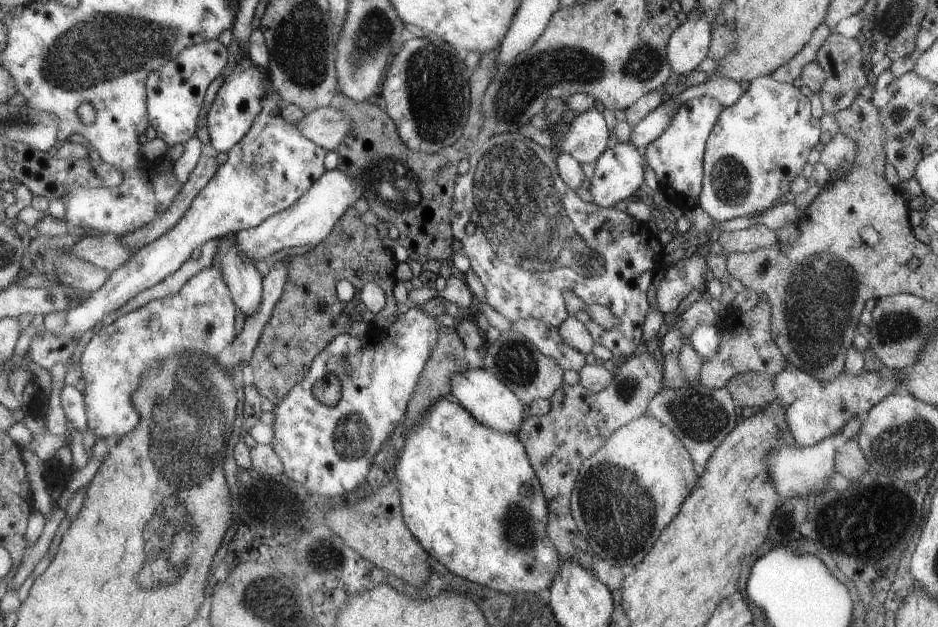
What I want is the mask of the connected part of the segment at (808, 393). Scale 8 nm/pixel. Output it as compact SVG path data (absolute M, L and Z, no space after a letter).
M787 362L783 370L773 376L772 388L775 403L782 411L784 426L789 428L795 443L798 447L811 447L839 432L851 416L863 418L886 395L894 393L898 388L896 372L883 366L877 373L863 368L857 375L840 373L831 381L819 381Z

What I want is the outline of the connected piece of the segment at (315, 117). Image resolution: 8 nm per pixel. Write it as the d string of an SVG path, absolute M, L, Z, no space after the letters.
M331 106L320 107L305 114L295 128L306 140L312 141L326 152L335 151L350 129L348 118Z

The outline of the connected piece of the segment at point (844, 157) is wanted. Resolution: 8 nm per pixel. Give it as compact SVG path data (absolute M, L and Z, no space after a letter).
M836 133L819 154L819 161L829 173L840 169L849 169L856 159L856 142L845 134Z

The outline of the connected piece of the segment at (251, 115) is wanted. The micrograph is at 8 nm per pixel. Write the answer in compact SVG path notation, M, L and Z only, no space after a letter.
M245 58L239 60L229 76L223 79L204 120L210 137L209 144L217 153L227 153L250 130L254 119L260 114L267 82L267 72L263 74L252 61Z

